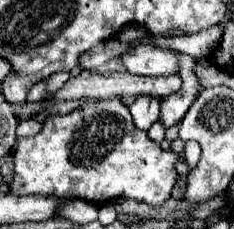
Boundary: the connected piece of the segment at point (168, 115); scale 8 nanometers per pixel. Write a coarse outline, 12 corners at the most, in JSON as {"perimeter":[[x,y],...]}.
{"perimeter":[[181,54],[183,86],[161,100],[161,124],[179,124],[201,92],[195,60]]}

